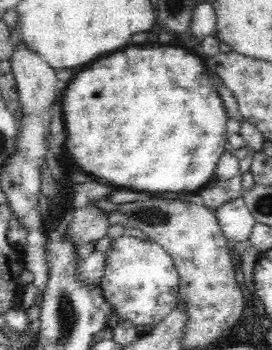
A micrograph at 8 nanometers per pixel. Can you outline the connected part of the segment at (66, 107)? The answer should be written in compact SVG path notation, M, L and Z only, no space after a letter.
M173 41L167 45L133 45L125 47L121 51L104 55L97 58L83 69L76 71L71 77L69 87L61 95L59 104L66 126L66 140L62 145L64 153L71 157L71 162L76 165L78 171L83 171L96 181L102 184L115 186L117 189L127 190L130 193L153 193L159 197L161 193L196 193L203 189L211 180L216 179L215 167L225 150L227 141L228 125L227 112L221 105L219 93L213 89L211 79L206 72L206 65L203 65L203 57L199 52L191 51L183 46L177 46Z

